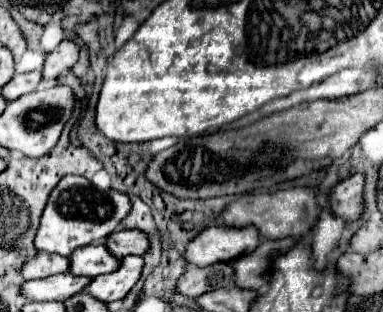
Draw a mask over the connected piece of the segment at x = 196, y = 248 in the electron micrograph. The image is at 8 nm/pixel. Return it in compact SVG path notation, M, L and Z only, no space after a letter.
M212 226L202 230L186 248L184 258L194 266L212 266L216 262L232 262L250 254L260 244L260 232L254 226Z

